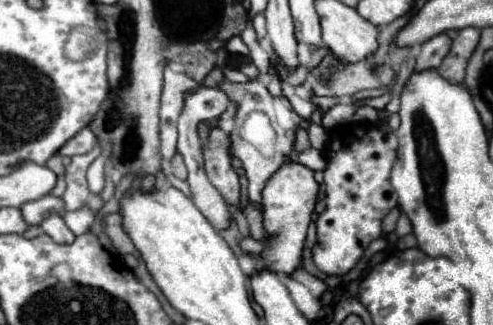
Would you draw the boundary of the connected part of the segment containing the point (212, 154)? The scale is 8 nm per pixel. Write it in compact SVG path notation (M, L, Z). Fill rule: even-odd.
M220 128L210 130L210 140L204 144L204 166L210 182L222 192L226 204L238 206L240 202L240 182L232 168L232 156L228 152L230 138Z

